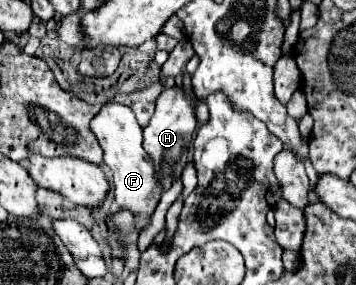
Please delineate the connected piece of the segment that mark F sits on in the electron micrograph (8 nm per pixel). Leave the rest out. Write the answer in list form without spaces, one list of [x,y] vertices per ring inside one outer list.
[[[109,102],[101,108],[101,112],[91,120],[91,130],[97,136],[103,152],[105,152],[105,164],[111,170],[111,182],[113,182],[113,194],[121,210],[127,210],[135,216],[135,228],[143,230],[149,226],[151,216],[159,204],[163,186],[159,178],[155,176],[155,166],[151,156],[143,150],[143,130],[137,124],[131,108],[125,108],[123,104]]]

